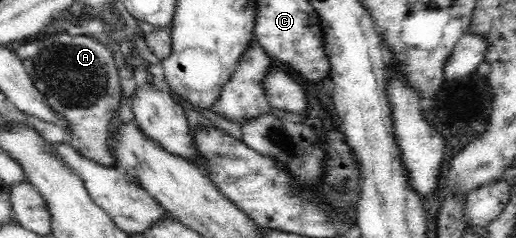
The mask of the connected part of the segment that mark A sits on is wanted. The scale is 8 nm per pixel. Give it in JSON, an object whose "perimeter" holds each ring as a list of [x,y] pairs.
{"perimeter":[[[52,34],[52,36],[44,36],[44,38],[33,38],[32,42],[24,42],[24,44],[17,50],[16,55],[18,59],[22,61],[24,68],[27,70],[27,73],[30,75],[34,86],[38,89],[40,94],[43,94],[48,101],[52,110],[56,110],[57,114],[63,116],[69,124],[69,130],[67,142],[72,145],[72,148],[75,148],[80,155],[94,160],[97,164],[100,164],[104,167],[113,167],[115,166],[114,158],[112,154],[108,151],[108,141],[106,140],[109,136],[109,129],[111,128],[112,119],[117,115],[118,110],[120,110],[120,101],[122,100],[122,89],[120,86],[120,77],[118,77],[118,71],[116,71],[116,66],[114,65],[114,59],[112,56],[112,51],[110,51],[107,46],[107,42],[100,37],[93,37],[90,35],[68,35],[64,34]]]}

